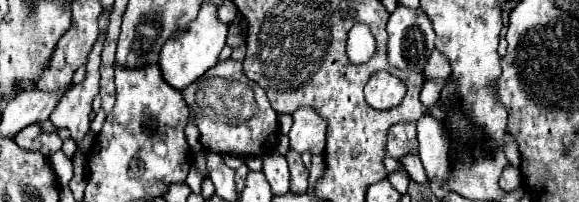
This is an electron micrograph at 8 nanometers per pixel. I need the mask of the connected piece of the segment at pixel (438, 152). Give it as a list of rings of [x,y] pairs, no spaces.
[[[423,115],[423,119],[417,121],[417,141],[419,141],[419,157],[423,161],[427,177],[443,183],[451,173],[449,141],[443,123],[431,115]]]

